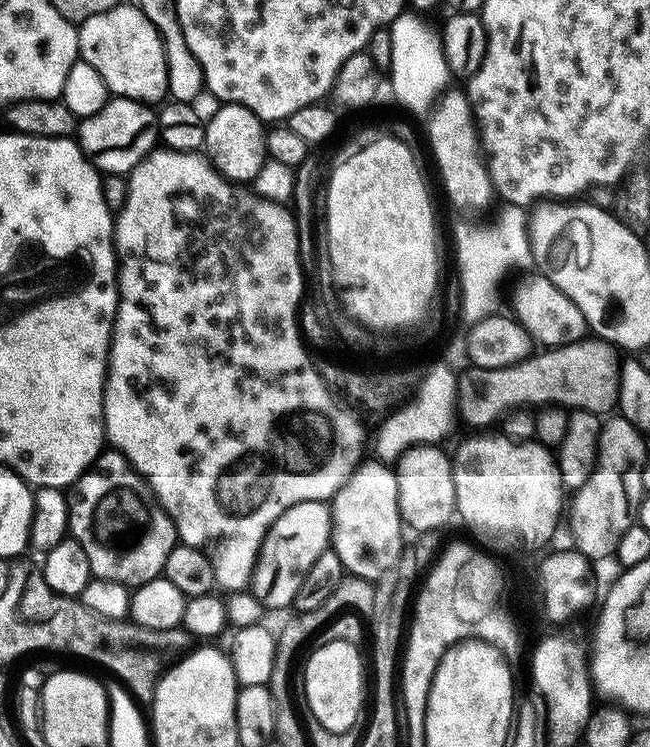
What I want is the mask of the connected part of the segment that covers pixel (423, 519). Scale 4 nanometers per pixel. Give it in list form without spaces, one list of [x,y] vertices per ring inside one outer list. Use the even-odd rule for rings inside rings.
[[[416,444],[408,448],[394,465],[396,481],[398,482],[398,510],[401,521],[413,533],[420,533],[434,529],[443,529],[457,515],[456,495],[454,494],[454,470],[449,453],[443,452],[443,447],[435,444]]]

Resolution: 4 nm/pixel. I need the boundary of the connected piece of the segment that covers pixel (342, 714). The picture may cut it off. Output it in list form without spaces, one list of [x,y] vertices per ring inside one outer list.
[[[326,642],[316,646],[304,664],[302,687],[308,700],[312,700],[312,708],[316,708],[316,716],[320,716],[328,728],[349,728],[358,724],[360,711],[364,708],[364,664],[366,668],[366,660],[360,657],[360,650],[350,642]]]

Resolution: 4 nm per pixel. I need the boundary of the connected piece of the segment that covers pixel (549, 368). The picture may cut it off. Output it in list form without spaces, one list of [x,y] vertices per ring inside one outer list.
[[[585,338],[541,352],[544,353],[535,353],[502,369],[471,367],[469,373],[461,373],[457,379],[457,409],[461,421],[470,426],[488,426],[508,412],[532,404],[565,407],[599,416],[617,407],[622,360],[615,345],[599,338]]]

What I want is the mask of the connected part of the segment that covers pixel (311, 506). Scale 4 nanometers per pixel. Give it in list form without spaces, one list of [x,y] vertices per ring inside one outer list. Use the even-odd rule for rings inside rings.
[[[325,501],[298,502],[298,506],[290,506],[290,510],[286,510],[286,514],[279,516],[268,527],[268,533],[260,547],[250,585],[254,598],[258,598],[268,610],[284,607],[287,609],[291,606],[298,594],[298,586],[302,586],[302,578],[306,578],[306,574],[310,574],[310,566],[314,566],[314,562],[322,553],[329,551],[331,538],[332,510]]]

